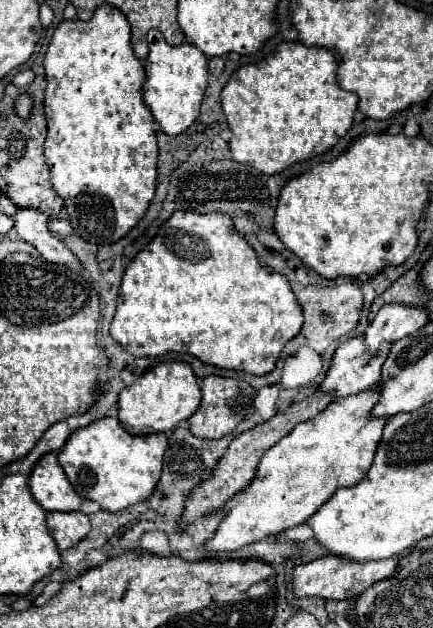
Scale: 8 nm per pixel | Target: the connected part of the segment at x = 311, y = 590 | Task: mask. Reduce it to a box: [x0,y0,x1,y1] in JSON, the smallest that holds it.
[293,556,399,600]

